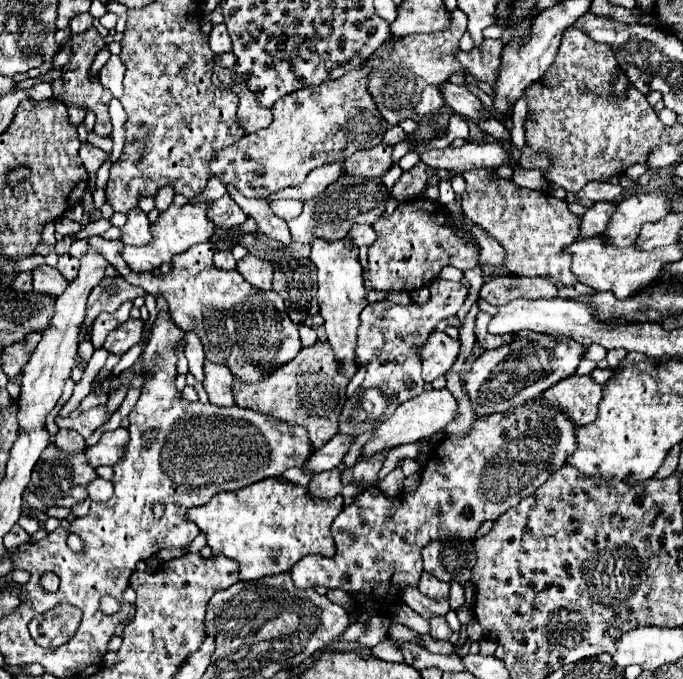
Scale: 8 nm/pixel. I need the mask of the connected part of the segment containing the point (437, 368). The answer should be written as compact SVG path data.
M432 332L430 338L420 348L424 382L432 384L436 378L444 376L456 362L458 352L460 352L458 340L452 340L446 332Z

